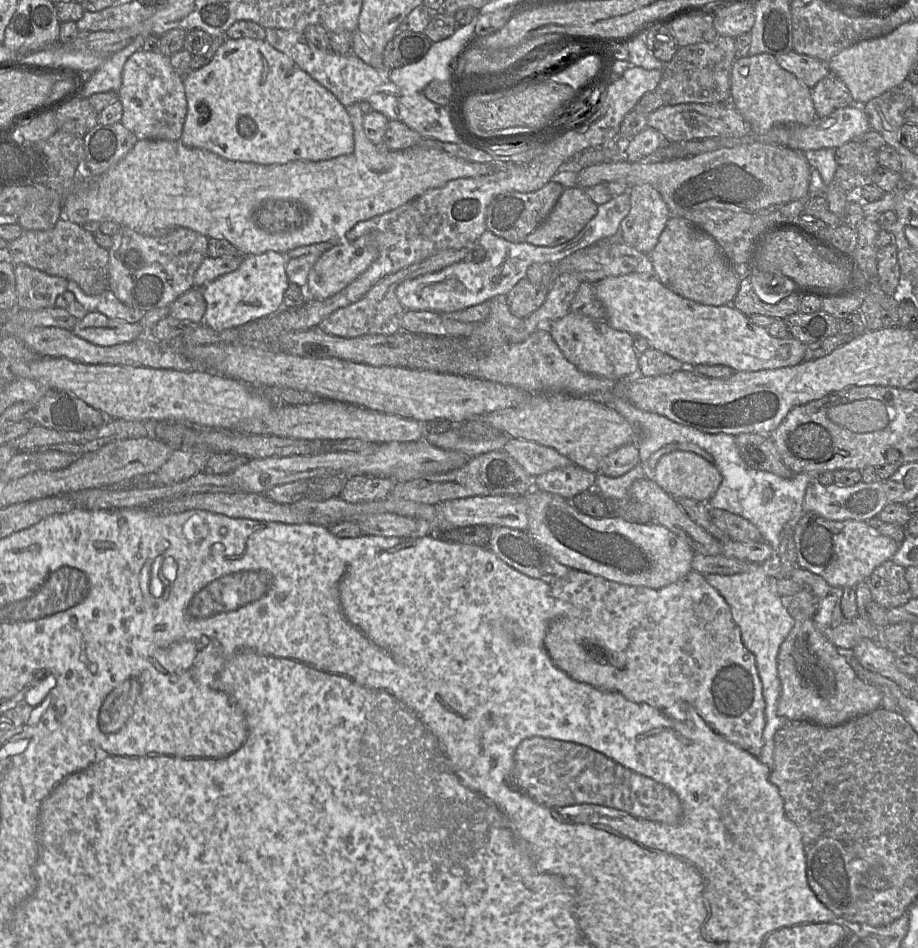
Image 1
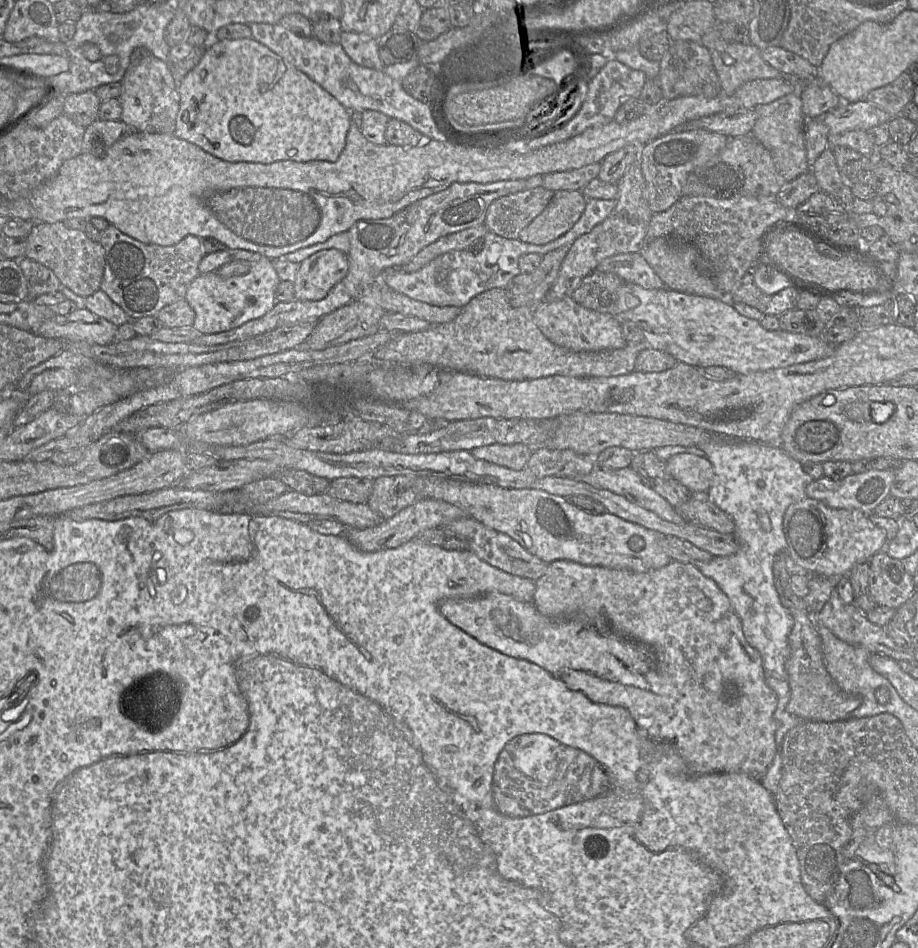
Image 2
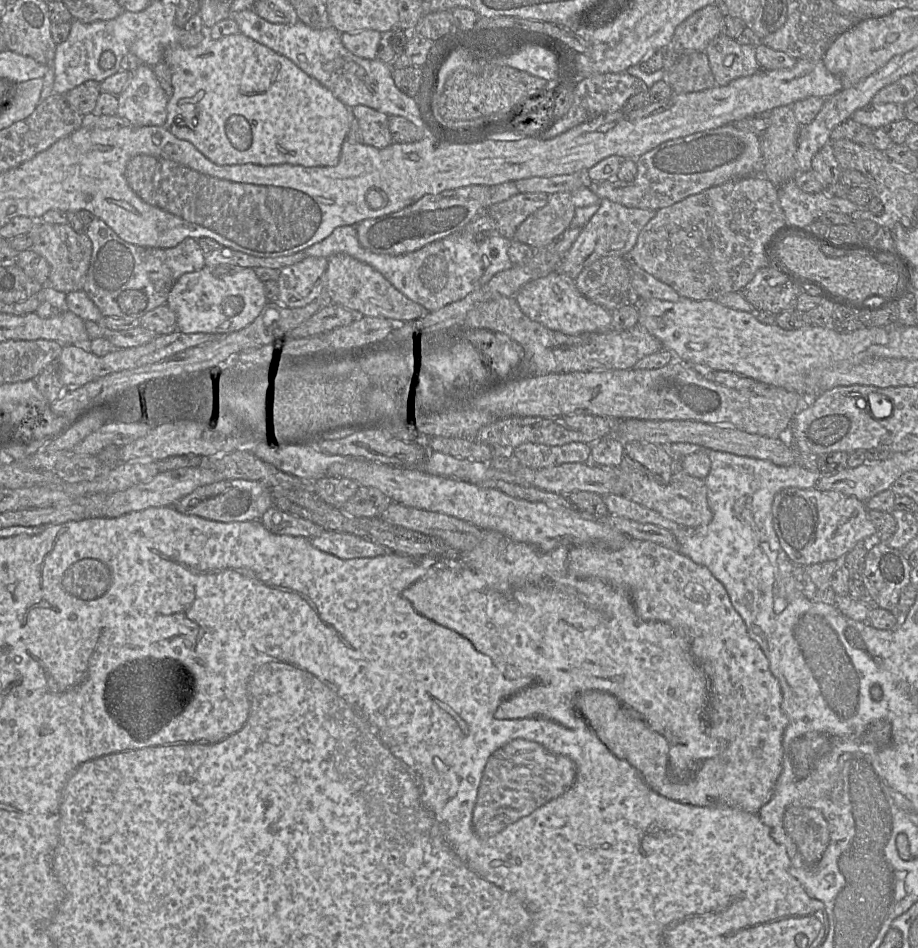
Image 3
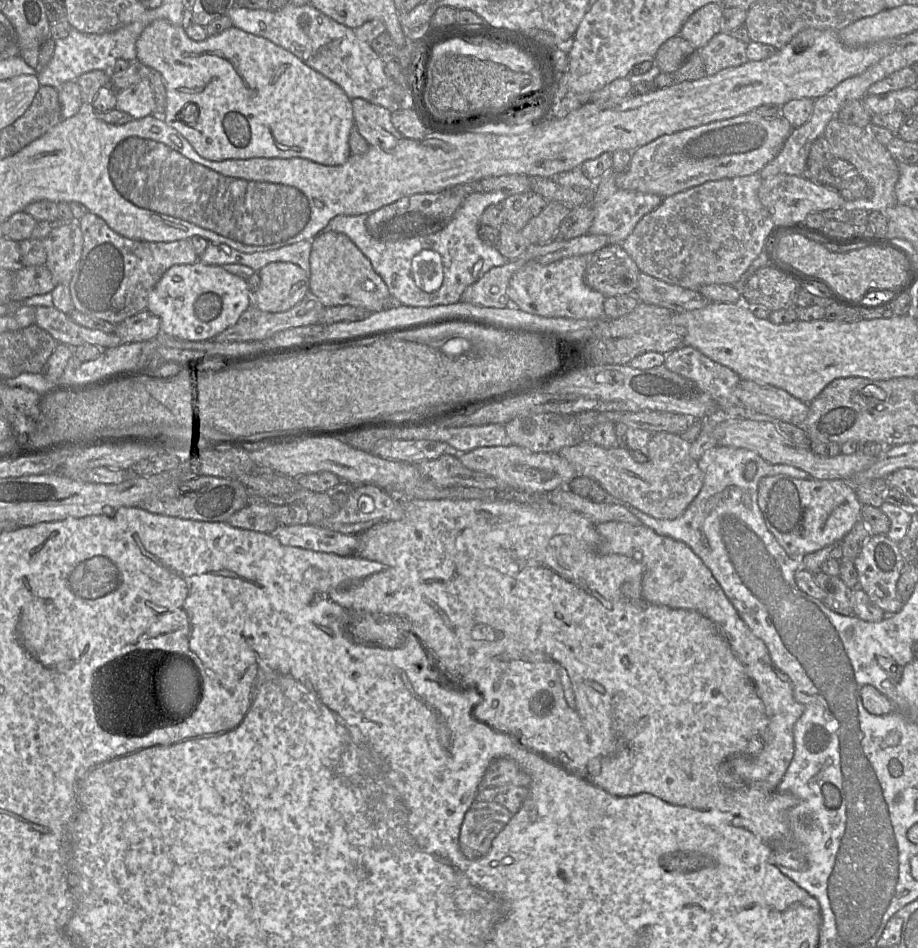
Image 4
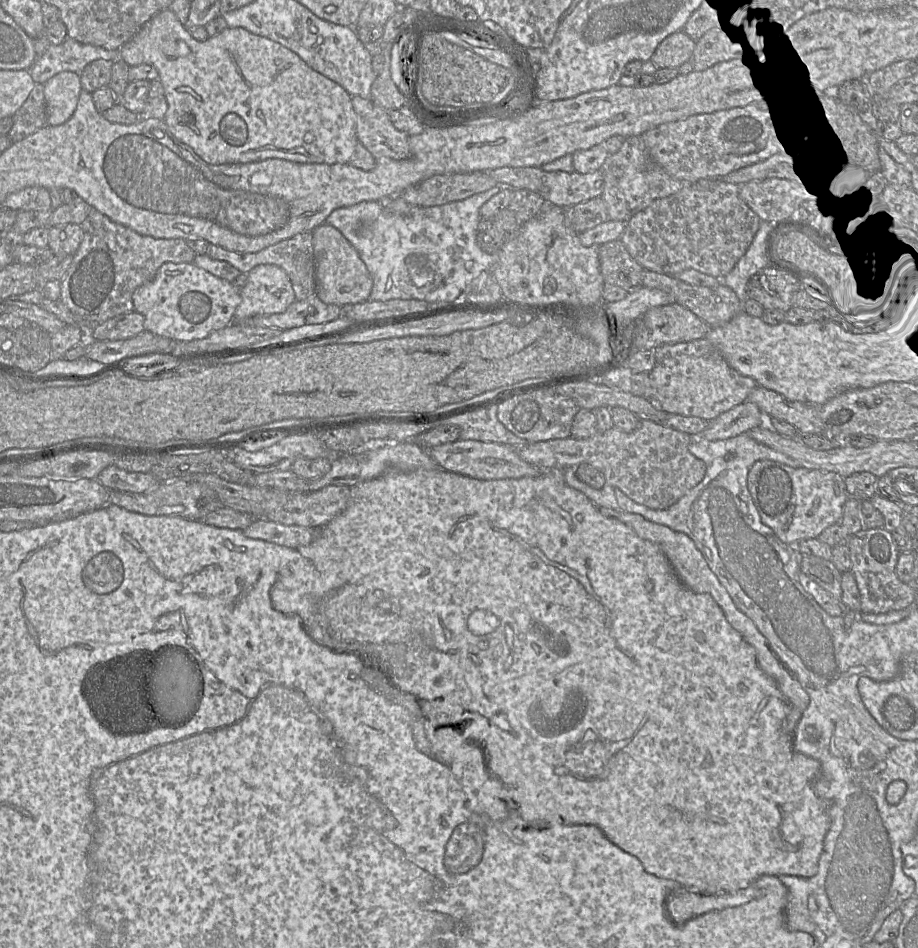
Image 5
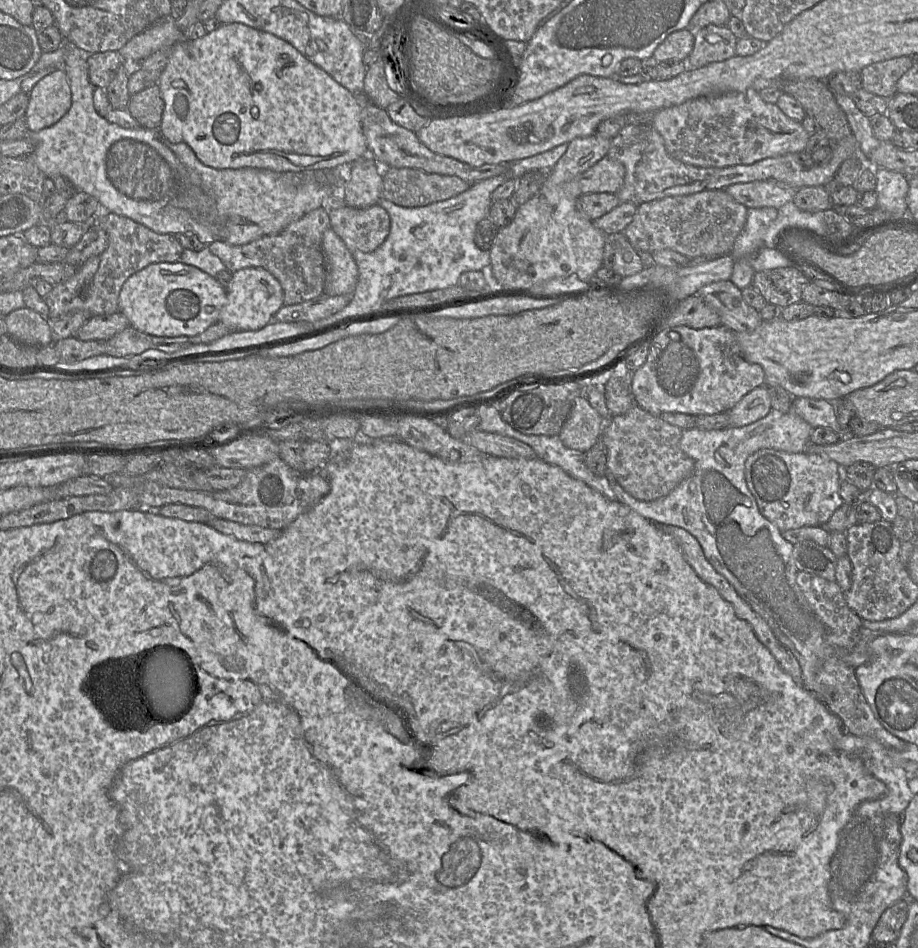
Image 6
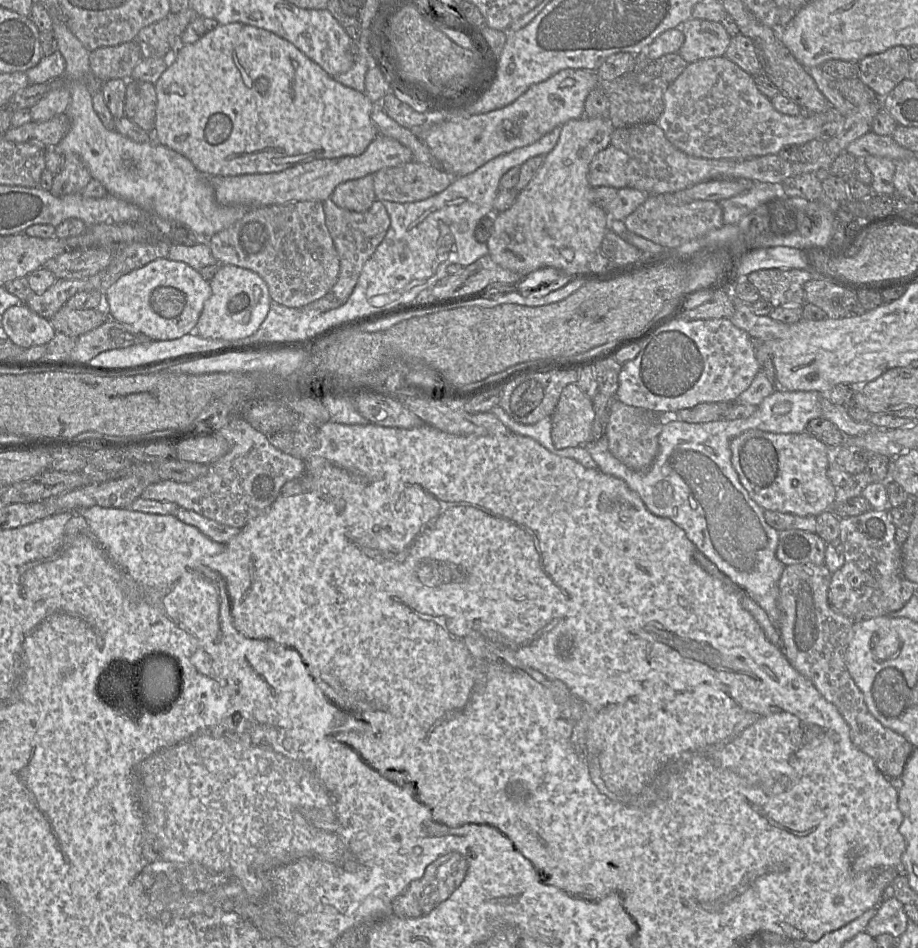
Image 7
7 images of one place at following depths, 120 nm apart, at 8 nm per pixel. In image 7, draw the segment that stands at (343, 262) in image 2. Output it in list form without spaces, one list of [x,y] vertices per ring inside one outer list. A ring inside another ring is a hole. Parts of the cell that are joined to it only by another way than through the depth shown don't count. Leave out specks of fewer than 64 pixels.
[[[221,265],[209,282],[211,296],[205,302],[194,332],[202,338],[237,341],[254,334],[265,320],[271,297],[266,282],[255,272],[236,265]]]

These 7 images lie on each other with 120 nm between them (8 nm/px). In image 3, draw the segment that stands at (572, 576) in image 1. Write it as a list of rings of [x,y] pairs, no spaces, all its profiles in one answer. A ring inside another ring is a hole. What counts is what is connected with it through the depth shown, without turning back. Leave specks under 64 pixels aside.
[[[630,539],[616,550],[594,544],[572,546],[567,555],[567,571],[579,578],[597,578],[627,590],[641,620],[667,623],[689,637],[692,654],[708,679],[709,695],[705,710],[708,732],[726,746],[719,755],[701,762],[692,774],[679,776],[670,762],[667,738],[614,695],[597,690],[580,692],[574,698],[575,711],[581,714],[611,752],[634,766],[658,794],[695,806],[728,806],[758,814],[772,797],[783,768],[782,740],[788,718],[782,709],[780,683],[770,670],[768,658],[749,636],[745,622],[734,609],[723,584],[706,567],[680,551],[637,539]]]

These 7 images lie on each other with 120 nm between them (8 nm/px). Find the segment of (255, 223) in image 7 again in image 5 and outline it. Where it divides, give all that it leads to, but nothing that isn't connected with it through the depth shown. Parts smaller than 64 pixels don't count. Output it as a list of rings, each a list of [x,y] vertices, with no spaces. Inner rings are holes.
[[[303,232],[268,246],[261,251],[241,253],[230,251],[223,247],[210,244],[208,254],[211,258],[227,261],[236,267],[241,273],[248,273],[255,266],[260,264],[273,264],[282,268],[288,275],[297,301],[304,300],[316,294],[315,282],[315,258],[313,248],[313,232]]]

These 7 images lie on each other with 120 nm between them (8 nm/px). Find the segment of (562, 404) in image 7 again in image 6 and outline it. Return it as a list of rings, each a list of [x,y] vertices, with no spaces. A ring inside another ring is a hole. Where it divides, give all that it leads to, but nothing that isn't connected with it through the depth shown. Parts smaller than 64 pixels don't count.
[[[585,395],[578,396],[559,434],[567,448],[586,453],[602,436],[605,419]]]

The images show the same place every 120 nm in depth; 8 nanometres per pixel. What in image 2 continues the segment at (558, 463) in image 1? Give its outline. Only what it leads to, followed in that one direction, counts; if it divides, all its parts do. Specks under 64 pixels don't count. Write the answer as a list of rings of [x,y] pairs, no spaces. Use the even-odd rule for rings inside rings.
[[[492,444],[472,449],[470,453],[476,459],[520,471],[526,468],[533,450],[523,444]]]

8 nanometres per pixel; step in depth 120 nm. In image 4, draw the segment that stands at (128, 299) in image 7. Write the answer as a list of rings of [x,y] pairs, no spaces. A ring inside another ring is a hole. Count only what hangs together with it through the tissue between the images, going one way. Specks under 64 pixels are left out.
[[[198,260],[193,264],[170,267],[151,291],[147,310],[159,318],[162,333],[182,340],[206,341],[236,324],[250,306],[251,292],[245,279],[229,273],[223,266],[209,265]]]

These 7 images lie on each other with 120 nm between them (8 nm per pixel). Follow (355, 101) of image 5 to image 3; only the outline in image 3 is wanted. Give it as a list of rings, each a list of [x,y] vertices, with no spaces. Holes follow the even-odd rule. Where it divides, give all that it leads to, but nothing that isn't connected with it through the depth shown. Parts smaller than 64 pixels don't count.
[[[365,105],[351,108],[359,121],[363,143],[383,149],[392,144],[389,129],[389,115]]]

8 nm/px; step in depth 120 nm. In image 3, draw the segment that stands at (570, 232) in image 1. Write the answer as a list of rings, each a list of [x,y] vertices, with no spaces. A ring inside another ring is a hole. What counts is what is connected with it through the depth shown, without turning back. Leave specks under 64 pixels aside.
[[[554,193],[549,196],[546,206],[518,227],[514,240],[533,249],[544,249],[570,227],[575,210],[571,193]]]

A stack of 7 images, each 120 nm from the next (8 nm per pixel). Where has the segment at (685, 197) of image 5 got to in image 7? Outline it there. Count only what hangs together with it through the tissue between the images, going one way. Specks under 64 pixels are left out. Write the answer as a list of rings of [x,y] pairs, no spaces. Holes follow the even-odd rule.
[[[650,195],[623,222],[630,232],[659,244],[663,248],[668,248],[671,252],[724,225],[723,211],[719,202],[696,200],[683,205],[670,205],[665,201],[664,195]]]

